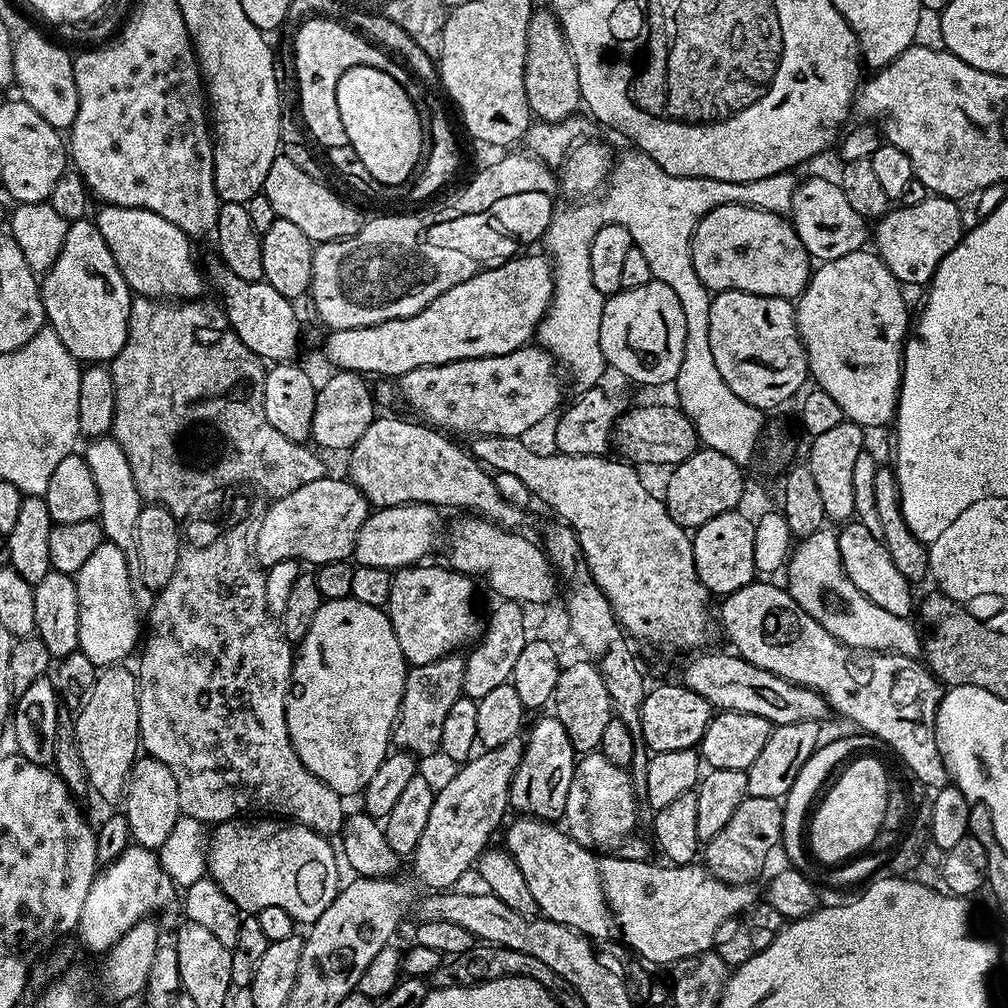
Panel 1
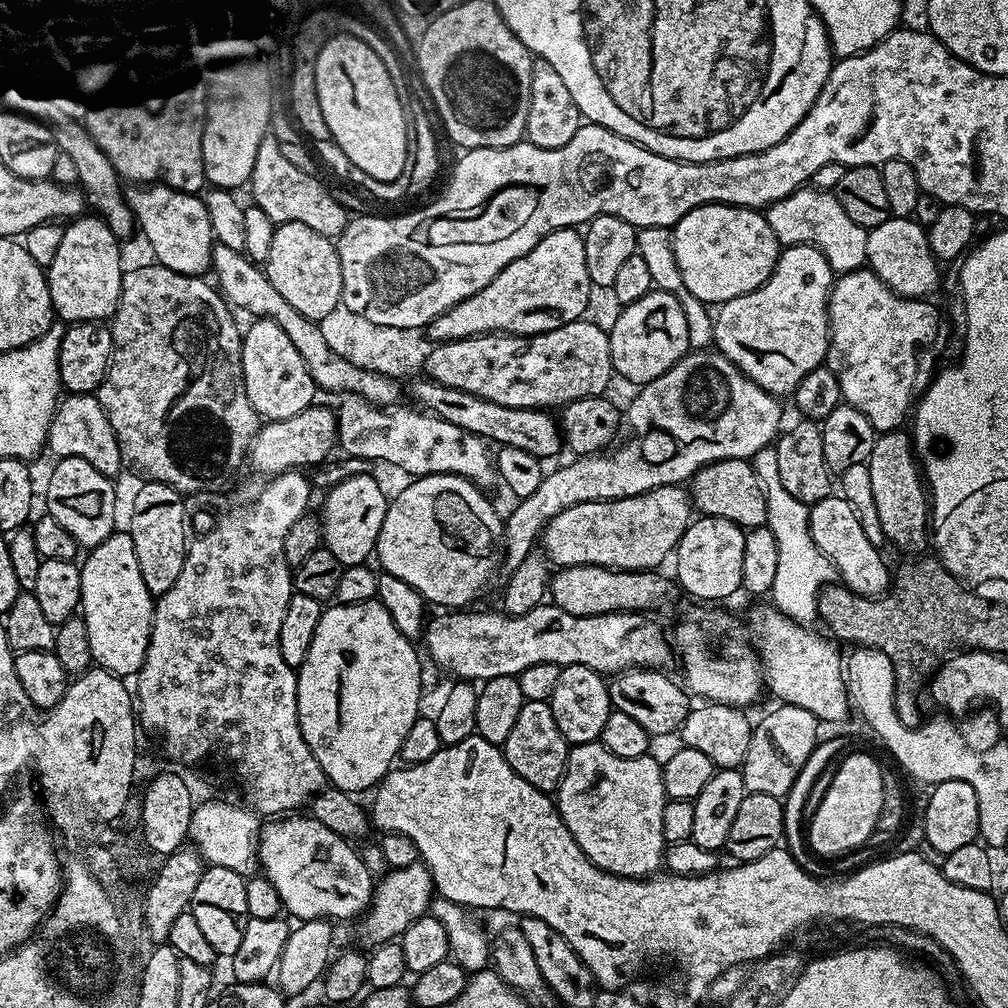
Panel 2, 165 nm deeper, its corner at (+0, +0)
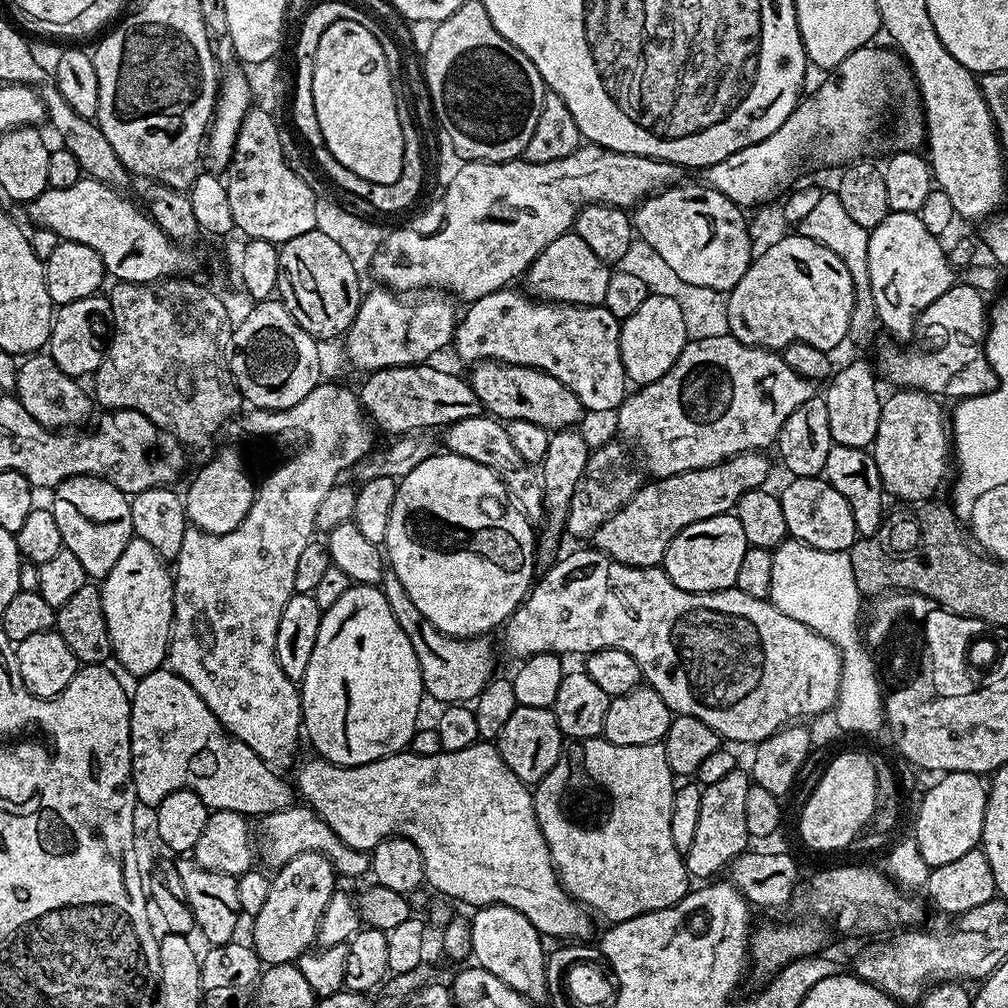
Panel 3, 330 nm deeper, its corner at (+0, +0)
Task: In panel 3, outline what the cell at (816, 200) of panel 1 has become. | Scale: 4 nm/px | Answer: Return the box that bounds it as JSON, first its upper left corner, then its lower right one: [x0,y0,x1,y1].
[868,212,954,342]

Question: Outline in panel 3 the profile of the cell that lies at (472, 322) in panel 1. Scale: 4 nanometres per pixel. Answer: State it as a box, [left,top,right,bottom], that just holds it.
[522,230,610,305]

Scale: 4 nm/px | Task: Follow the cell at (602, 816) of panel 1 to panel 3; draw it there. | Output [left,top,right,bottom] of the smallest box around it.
[534,738,690,922]

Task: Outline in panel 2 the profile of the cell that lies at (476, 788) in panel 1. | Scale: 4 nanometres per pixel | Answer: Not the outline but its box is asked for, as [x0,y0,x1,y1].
[358,862,434,946]

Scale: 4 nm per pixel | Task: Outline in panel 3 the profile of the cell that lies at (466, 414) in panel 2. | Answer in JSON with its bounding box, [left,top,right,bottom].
[358,362,482,438]

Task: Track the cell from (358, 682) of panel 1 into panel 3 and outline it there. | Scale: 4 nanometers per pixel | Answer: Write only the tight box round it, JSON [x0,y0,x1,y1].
[299,584,426,768]

